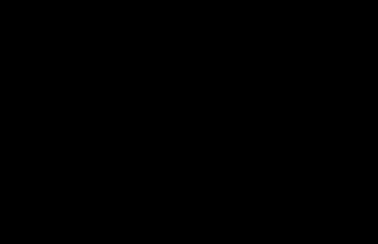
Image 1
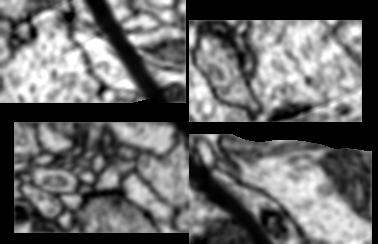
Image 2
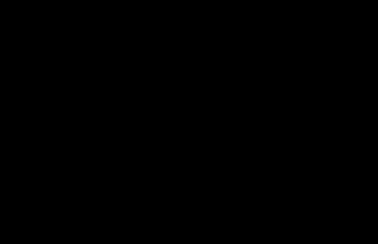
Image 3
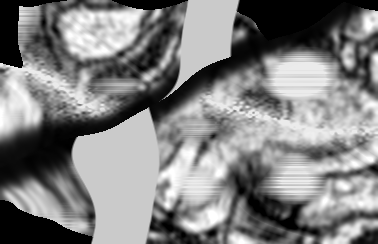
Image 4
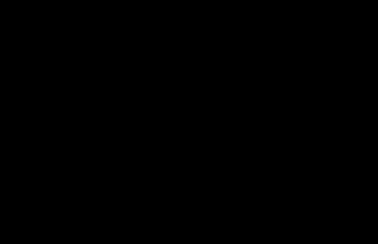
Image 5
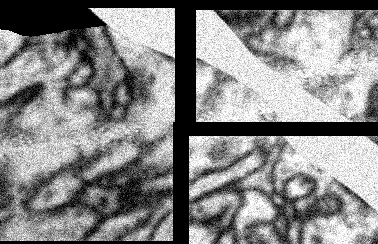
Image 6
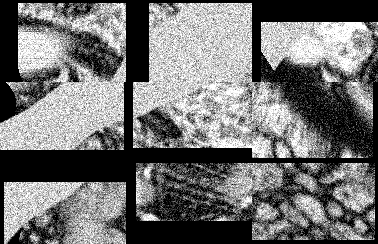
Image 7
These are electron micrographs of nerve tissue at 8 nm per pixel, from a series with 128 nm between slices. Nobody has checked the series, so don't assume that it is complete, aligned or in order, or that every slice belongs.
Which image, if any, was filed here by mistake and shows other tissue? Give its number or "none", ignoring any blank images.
6

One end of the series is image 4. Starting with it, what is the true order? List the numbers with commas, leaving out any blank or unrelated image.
4, 7, 2

